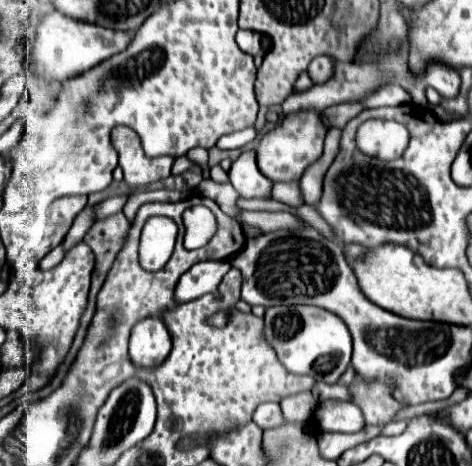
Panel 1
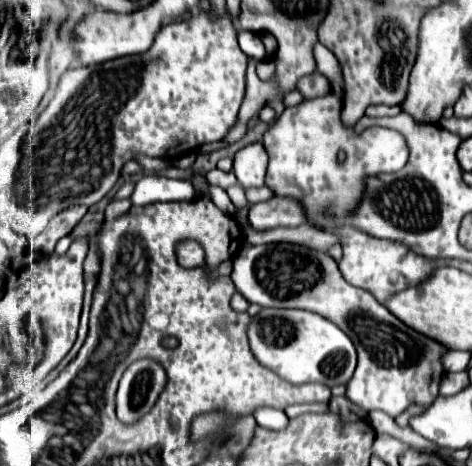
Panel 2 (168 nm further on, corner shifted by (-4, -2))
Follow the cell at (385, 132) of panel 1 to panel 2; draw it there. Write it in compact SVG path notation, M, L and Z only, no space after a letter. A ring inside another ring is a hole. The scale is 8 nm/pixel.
M332 91L324 97L308 99L296 107L284 109L282 115L276 117L276 121L264 133L262 143L270 155L266 187L270 187L272 193L278 197L292 197L300 201L308 225L322 231L334 231L346 223L346 219L352 215L352 209L360 205L360 197L364 197L364 177L374 177L376 173L396 173L408 161L408 145L398 131L384 127L370 127L370 130L367 129L360 134L354 131L354 127L344 125L340 121L340 99ZM340 149L346 151L344 163L336 161L336 153Z

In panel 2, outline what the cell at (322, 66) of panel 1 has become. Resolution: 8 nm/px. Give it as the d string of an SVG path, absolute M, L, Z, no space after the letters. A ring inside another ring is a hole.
M318 71L308 75L308 77L302 77L296 85L296 89L302 93L302 99L314 99L314 97L322 97L330 91L330 83L326 81L324 75L320 75Z

